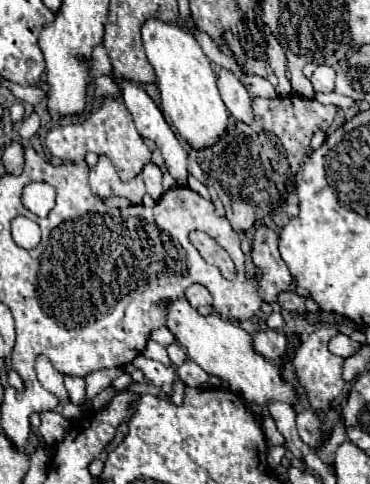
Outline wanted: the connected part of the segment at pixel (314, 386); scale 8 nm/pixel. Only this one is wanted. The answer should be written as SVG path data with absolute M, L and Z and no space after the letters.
M319 328L315 330L313 334L309 334L309 338L299 346L295 358L293 358L293 370L295 370L295 376L299 380L299 384L305 388L305 394L307 394L307 400L311 402L311 406L315 410L321 410L321 412L327 412L331 408L331 402L341 394L343 390L343 378L341 378L341 372L343 372L343 362L345 358L339 358L339 356L333 356L329 350L327 350L327 344L329 344L329 338L335 336L337 330L333 328Z

